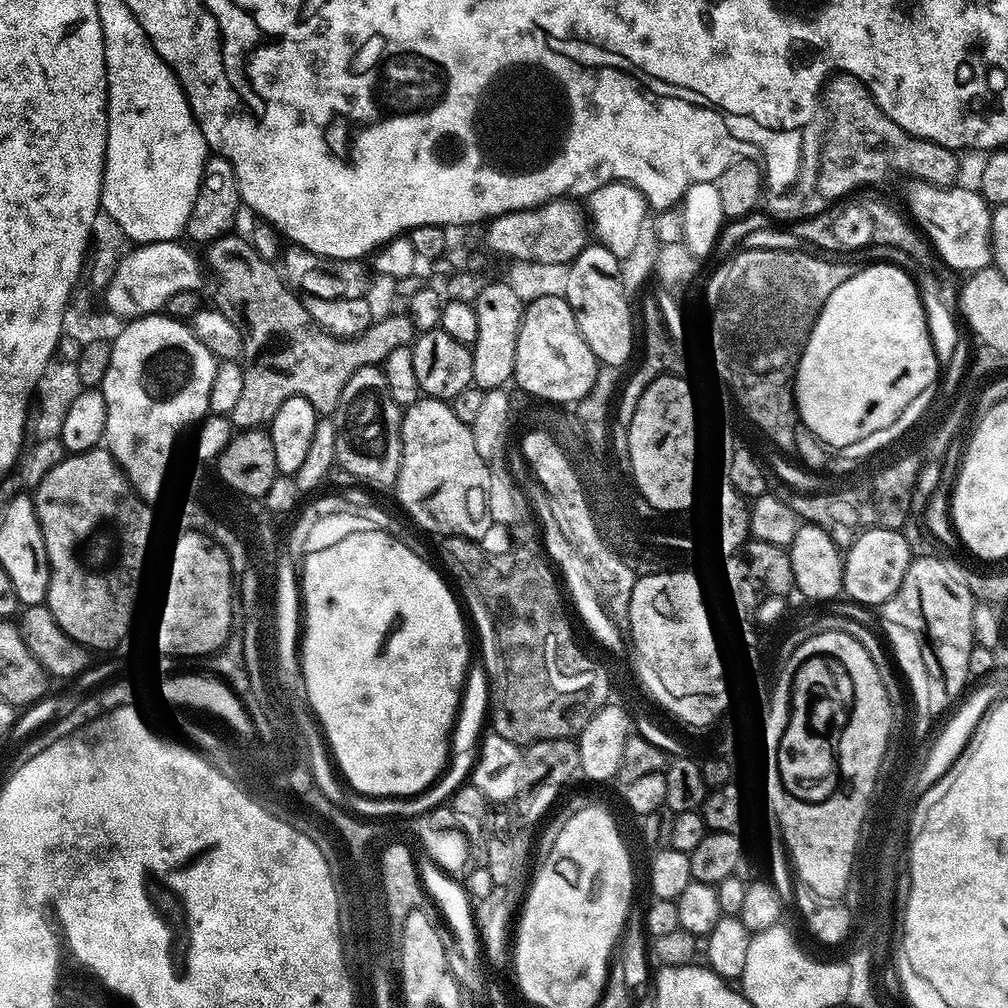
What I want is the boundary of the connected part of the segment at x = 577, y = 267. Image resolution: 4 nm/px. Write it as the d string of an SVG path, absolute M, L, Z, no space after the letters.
M599 242L589 243L581 250L577 257L568 264L567 287L564 300L574 310L574 318L578 322L578 330L582 338L586 338L586 346L596 355L601 365L626 364L632 360L632 308L628 305L630 295L623 289L623 280L620 277L621 257L610 254L604 245Z

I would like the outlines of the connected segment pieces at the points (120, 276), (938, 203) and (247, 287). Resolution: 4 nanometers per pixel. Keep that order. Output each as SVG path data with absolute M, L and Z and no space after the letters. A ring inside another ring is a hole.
M167 240L166 242L154 242L153 244L141 244L139 246L133 247L131 250L125 251L124 255L120 257L120 260L116 264L116 268L113 269L110 276L107 277L106 283L108 283L108 289L104 292L104 304L109 313L117 318L139 318L142 316L150 316L159 313L161 309L165 307L167 302L172 299L174 294L179 291L190 290L194 291L201 287L200 285L200 268L202 272L202 264L196 261L196 256L191 252L193 249L191 247L183 248L183 243L177 242L175 240Z
M913 179L910 184L912 185L908 188L908 208L912 211L911 219L922 229L935 255L939 258L941 256L954 271L964 272L963 274L971 274L979 268L989 267L992 262L992 208L984 201L979 191L928 184L927 181L918 179Z
M229 234L220 236L211 244L207 245L206 252L208 252L208 264L206 260L206 268L212 271L212 276L216 279L216 301L214 307L216 311L226 314L226 318L230 318L230 322L234 322L234 326L238 326L238 330L244 339L244 351L242 353L243 363L246 365L244 370L244 377L242 378L242 395L238 398L238 403L235 404L234 410L230 414L233 429L247 430L250 428L258 428L267 425L274 418L274 414L278 414L278 406L282 406L282 402L286 402L286 398L294 398L301 396L310 402L310 406L314 406L314 410L321 417L328 418L335 413L338 406L338 398L342 398L342 390L346 386L346 382L350 382L350 378L358 370L363 368L370 368L373 366L383 365L386 354L390 354L390 350L398 350L398 346L409 346L414 340L414 329L412 327L412 319L407 314L395 314L390 317L381 319L373 319L372 324L362 334L357 336L350 336L341 338L339 336L332 336L324 329L318 327L314 322L314 318L310 318L310 314L306 310L303 299L286 283L285 277L279 271L275 272L242 237L236 236L237 234Z

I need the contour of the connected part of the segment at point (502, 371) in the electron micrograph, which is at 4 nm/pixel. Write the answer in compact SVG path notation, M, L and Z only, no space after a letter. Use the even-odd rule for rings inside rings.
M493 279L478 295L474 307L478 314L478 338L471 345L472 384L485 390L505 387L514 377L514 350L526 304L507 282Z

